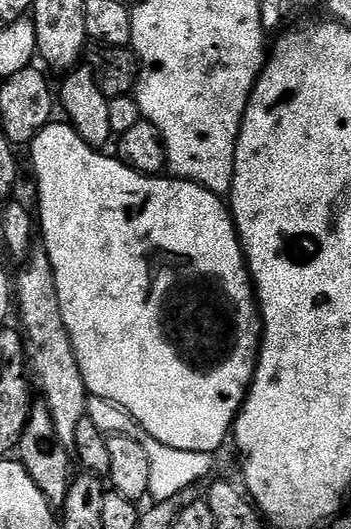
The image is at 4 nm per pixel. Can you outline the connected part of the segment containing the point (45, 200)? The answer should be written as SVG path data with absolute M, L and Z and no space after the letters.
M54 119L50 121L39 135L28 146L27 152L33 156L33 173L37 176L37 201L41 204L41 213L39 209L39 233L45 236L44 252L48 253L51 259L51 267L55 275L55 287L59 287L59 307L63 311L63 323L67 323L67 331L71 335L71 343L75 347L75 355L79 359L79 371L83 371L83 379L88 387L90 394L94 397L102 397L119 407L123 407L127 412L137 420L138 426L148 436L155 438L159 443L167 447L175 447L179 451L199 451L210 455L216 454L216 449L224 443L225 437L230 436L233 423L237 419L237 413L241 409L241 404L245 401L245 395L249 391L249 384L253 382L253 376L257 370L257 355L261 352L261 310L257 308L257 295L253 284L253 276L249 274L249 265L245 262L245 251L241 248L241 238L237 236L237 225L233 222L233 214L230 206L225 205L218 194L213 193L210 189L204 189L202 185L196 185L193 181L182 181L172 175L146 175L137 173L131 167L127 167L116 156L108 152L93 149L84 141L81 136L73 130L73 126L64 120Z

